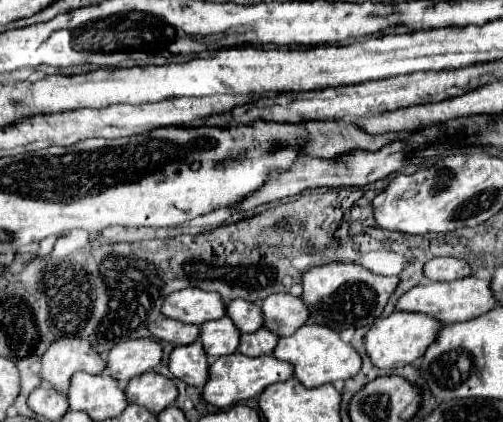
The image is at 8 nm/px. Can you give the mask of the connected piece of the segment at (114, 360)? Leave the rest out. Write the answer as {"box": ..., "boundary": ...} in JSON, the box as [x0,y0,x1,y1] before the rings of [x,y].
{"box":[107,338,161,386],"boundary":[[[139,338],[115,344],[107,356],[107,372],[125,386],[131,378],[153,370],[161,362],[161,344],[153,338]]]}

